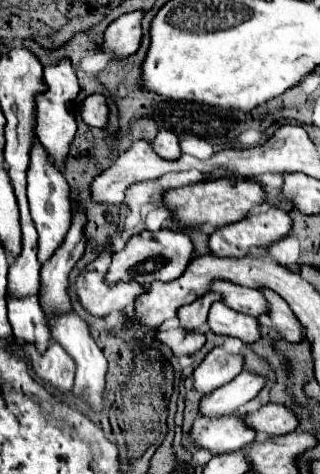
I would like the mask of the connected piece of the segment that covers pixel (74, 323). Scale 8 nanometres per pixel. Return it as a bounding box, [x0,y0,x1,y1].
[49,312,107,412]

